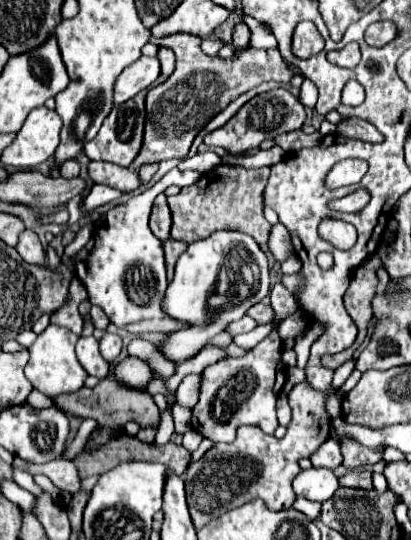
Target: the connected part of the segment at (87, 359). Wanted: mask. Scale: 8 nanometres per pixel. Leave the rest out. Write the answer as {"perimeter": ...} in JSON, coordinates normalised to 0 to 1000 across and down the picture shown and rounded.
{"perimeter":[[[195,624],[190,639],[185,639],[185,657],[214,694],[238,698],[238,702],[253,702],[263,694],[268,676],[263,676],[263,669],[248,665],[238,631],[229,624]]]}

